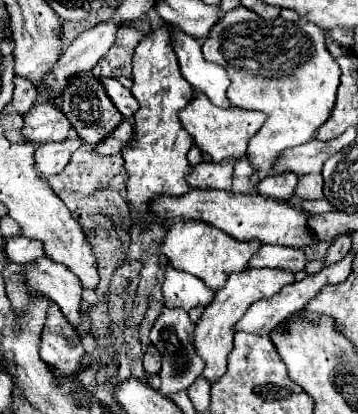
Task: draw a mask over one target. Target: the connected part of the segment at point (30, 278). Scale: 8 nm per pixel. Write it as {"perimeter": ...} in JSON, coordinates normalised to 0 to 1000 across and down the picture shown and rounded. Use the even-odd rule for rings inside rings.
{"perimeter":[[[117,618],[95,628],[95,647],[67,652],[73,686],[128,710],[140,725],[151,725],[173,758],[196,773],[196,783],[223,783],[223,729],[229,729],[229,691],[223,676],[173,638]]]}

